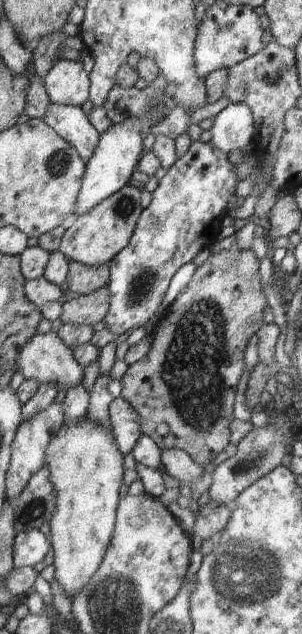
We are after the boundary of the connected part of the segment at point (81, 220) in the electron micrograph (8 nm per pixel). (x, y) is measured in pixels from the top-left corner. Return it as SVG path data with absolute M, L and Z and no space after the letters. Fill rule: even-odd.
M126 184L120 191L93 207L91 211L79 215L75 223L65 231L58 251L61 251L69 260L87 267L101 267L108 264L129 244L141 211L140 191Z

